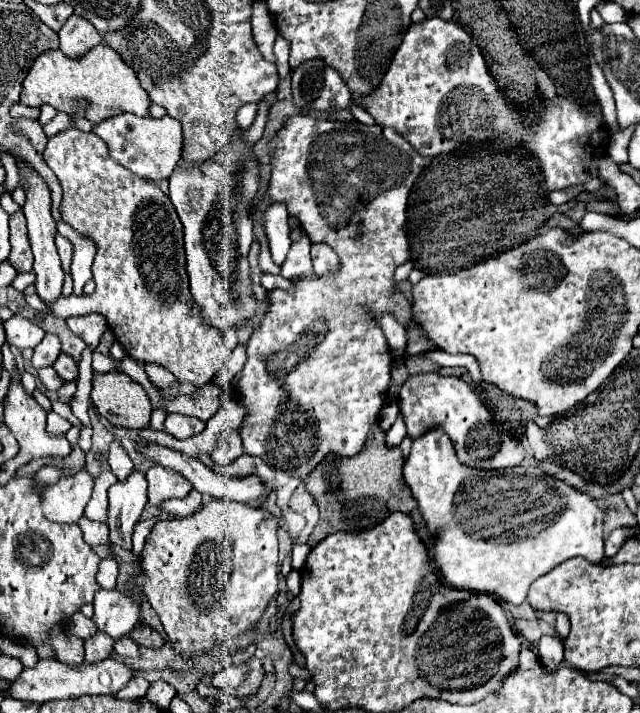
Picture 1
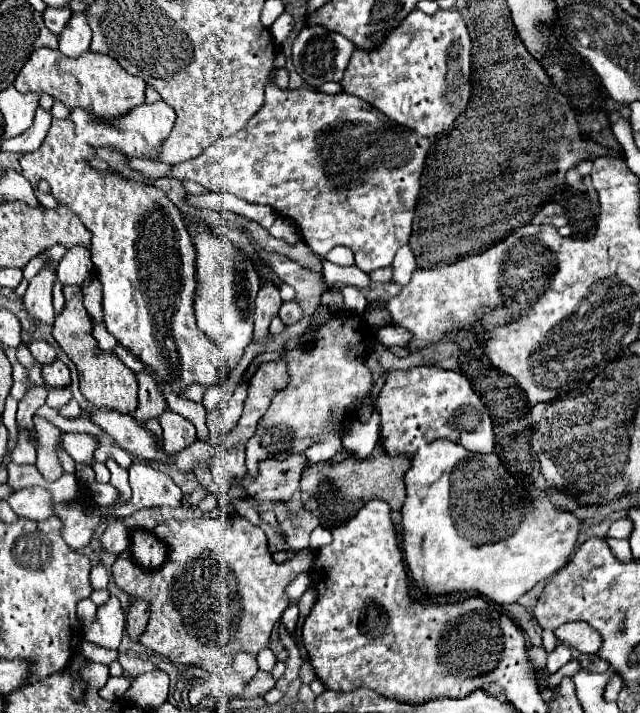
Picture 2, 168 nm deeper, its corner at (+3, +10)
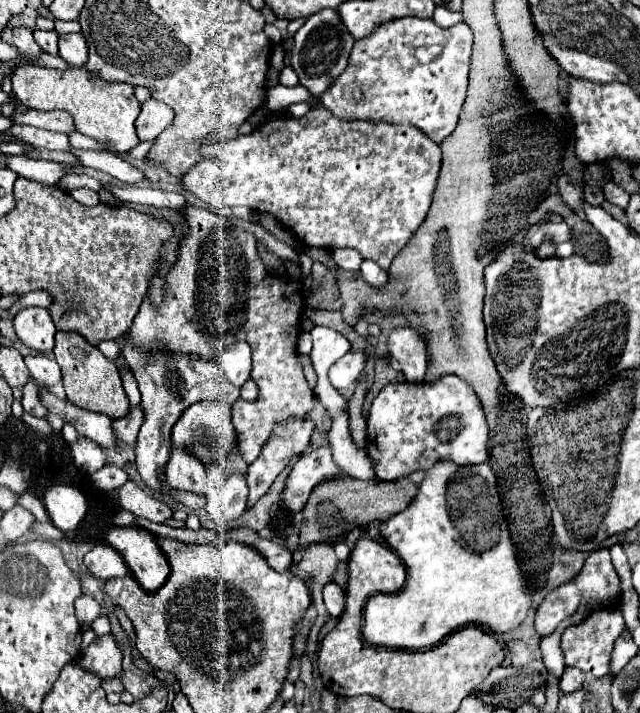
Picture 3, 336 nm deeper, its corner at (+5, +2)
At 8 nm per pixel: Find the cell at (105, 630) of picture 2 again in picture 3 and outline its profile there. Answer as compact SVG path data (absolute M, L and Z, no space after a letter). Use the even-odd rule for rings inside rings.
M113 635L97 637L97 643L91 643L81 659L79 665L87 671L97 675L101 681L105 679L121 679L123 669L121 669L121 651L113 639Z

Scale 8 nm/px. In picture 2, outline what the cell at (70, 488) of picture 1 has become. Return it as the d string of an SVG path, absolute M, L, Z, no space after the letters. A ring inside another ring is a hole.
M45 487L19 489L9 497L11 509L25 519L43 521L53 515L53 495Z

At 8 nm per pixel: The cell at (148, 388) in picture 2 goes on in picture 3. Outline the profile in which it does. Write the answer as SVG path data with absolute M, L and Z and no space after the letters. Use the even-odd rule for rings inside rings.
M137 407L137 409L129 411L125 417L115 419L111 423L111 427L113 427L119 441L123 441L125 445L135 445L141 423L143 423L143 411L141 411L141 407Z

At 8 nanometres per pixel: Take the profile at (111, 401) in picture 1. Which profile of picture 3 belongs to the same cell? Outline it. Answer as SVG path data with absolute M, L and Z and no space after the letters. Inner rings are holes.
M59 331L55 335L53 351L55 351L55 359L63 373L67 401L71 401L73 405L83 407L87 411L103 413L111 419L119 419L119 417L125 417L125 413L129 413L129 399L123 389L123 381L119 377L119 369L117 369L115 361L109 361L97 347L89 345L77 333Z

